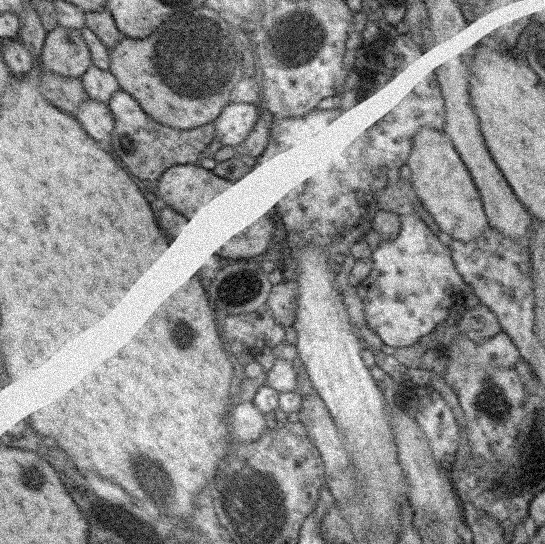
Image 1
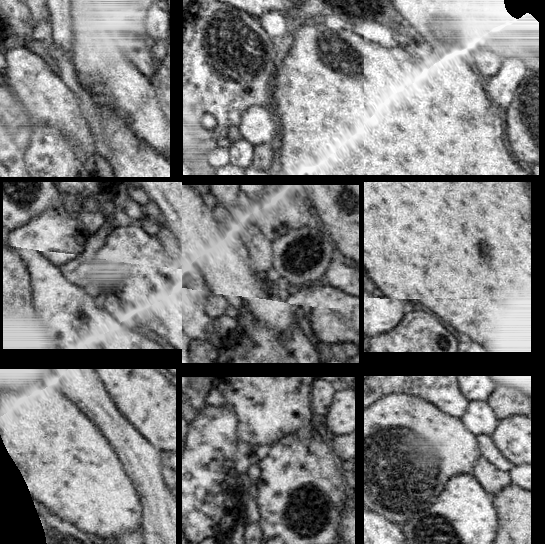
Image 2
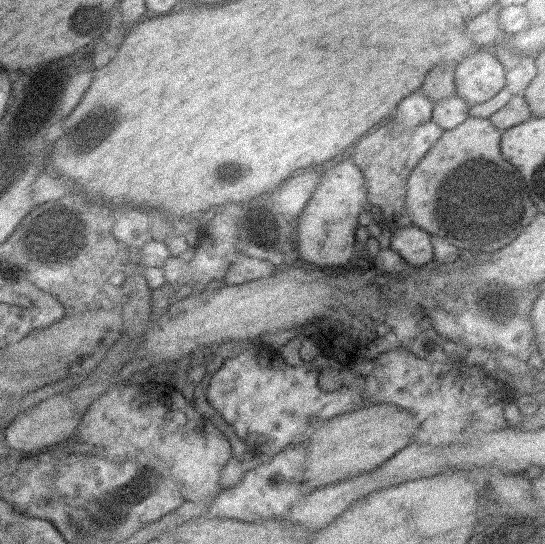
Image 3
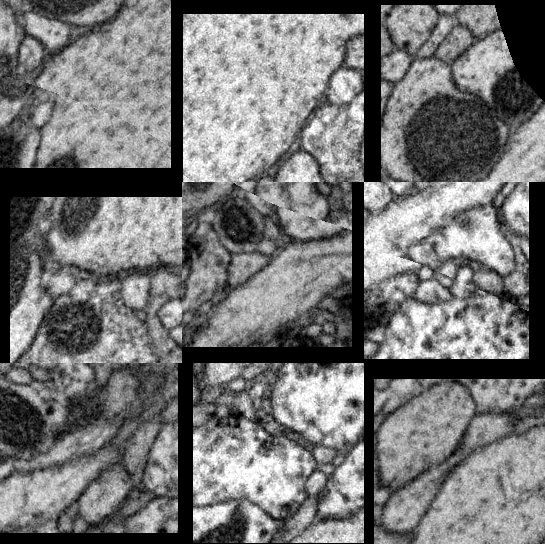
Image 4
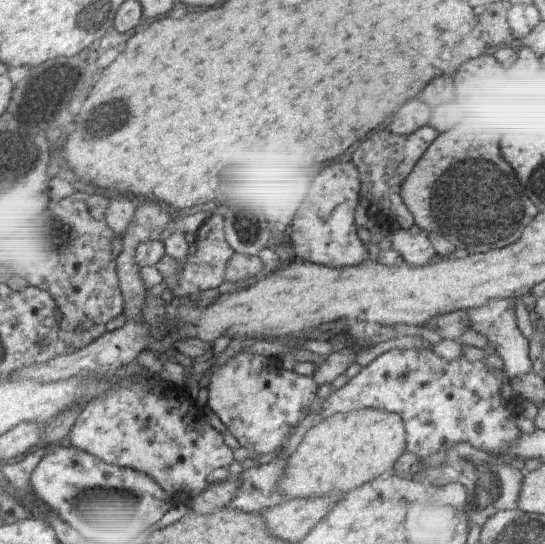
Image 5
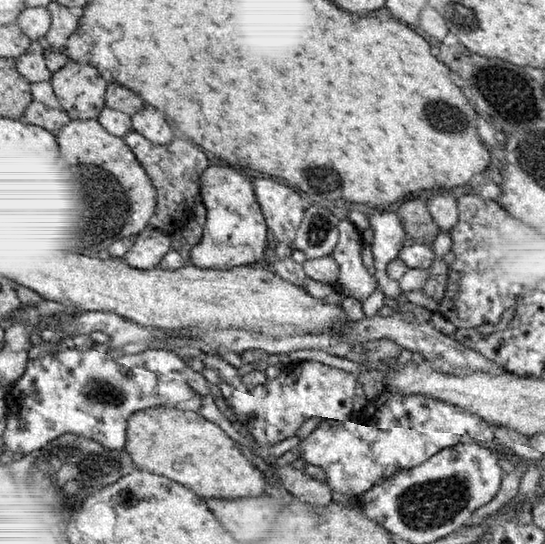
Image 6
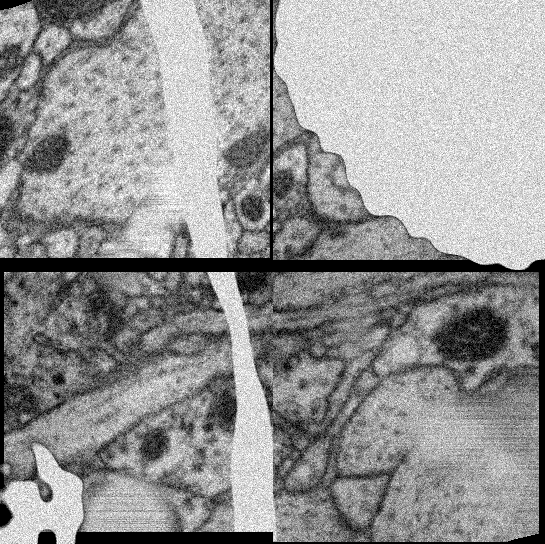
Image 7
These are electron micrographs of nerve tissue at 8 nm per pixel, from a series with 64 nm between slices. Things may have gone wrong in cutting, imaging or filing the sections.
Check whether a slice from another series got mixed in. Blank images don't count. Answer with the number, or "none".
none

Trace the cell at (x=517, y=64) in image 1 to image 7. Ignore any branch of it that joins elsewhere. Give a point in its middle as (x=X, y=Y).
(x=456, y=496)

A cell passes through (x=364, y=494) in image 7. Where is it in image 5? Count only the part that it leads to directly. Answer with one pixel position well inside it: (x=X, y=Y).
(x=290, y=522)

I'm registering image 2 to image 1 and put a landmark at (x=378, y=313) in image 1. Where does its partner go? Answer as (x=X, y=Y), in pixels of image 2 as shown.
(x=153, y=257)

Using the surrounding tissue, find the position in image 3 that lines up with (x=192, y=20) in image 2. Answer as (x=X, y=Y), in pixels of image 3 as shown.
(x=16, y=272)

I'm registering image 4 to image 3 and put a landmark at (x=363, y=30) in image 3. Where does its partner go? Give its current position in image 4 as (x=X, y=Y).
(x=270, y=23)

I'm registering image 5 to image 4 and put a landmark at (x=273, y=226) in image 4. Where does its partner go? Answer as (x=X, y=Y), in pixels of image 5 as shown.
(x=285, y=240)

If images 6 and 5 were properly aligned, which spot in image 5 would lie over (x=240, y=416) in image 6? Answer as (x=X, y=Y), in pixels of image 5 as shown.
(x=288, y=420)

